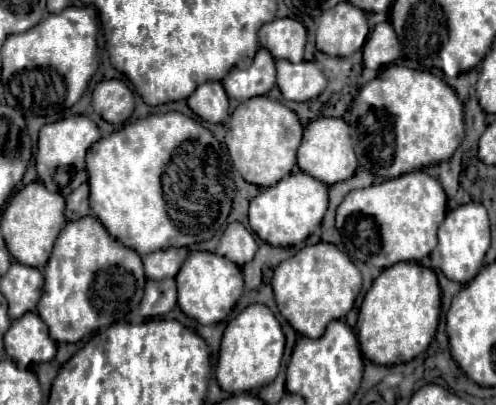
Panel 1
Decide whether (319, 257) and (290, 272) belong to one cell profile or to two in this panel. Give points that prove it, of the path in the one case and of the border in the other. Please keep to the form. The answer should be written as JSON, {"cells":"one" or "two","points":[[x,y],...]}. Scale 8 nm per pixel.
{"cells":"one","points":[[313,250],[293,263]]}

